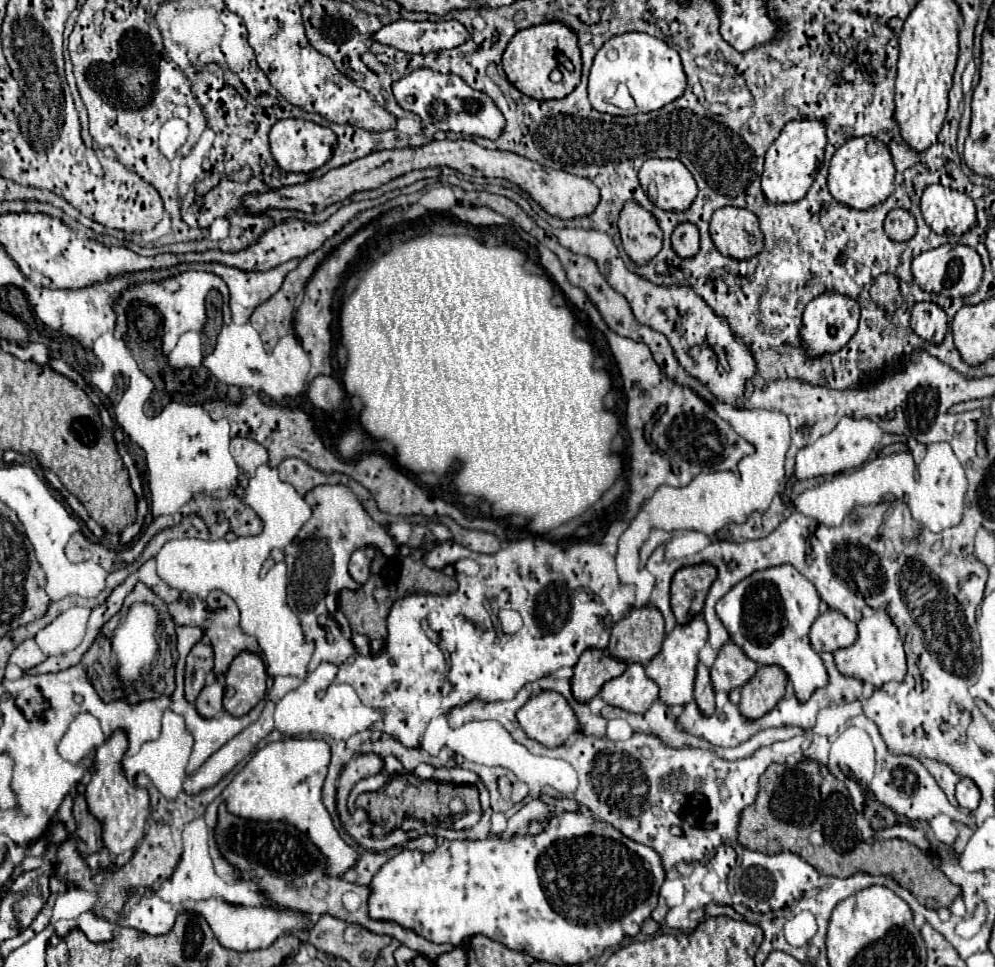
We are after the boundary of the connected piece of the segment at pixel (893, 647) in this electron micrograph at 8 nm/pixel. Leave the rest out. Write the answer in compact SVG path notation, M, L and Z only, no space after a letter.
M875 609L873 615L863 617L857 623L857 627L859 627L857 641L853 645L837 649L833 653L837 669L843 675L851 675L851 677L859 677L863 681L869 681L875 687L881 687L887 681L901 681L907 673L903 637L901 637L897 625L893 623L891 615L885 609Z

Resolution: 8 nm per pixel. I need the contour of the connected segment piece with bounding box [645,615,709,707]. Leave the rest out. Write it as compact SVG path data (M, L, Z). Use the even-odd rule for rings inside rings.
M695 615L685 625L675 625L675 629L665 637L661 651L645 665L647 677L655 679L659 685L659 699L667 705L685 705L693 699L693 683L695 683L695 669L697 669L697 655L699 649L707 643L709 629L703 615Z

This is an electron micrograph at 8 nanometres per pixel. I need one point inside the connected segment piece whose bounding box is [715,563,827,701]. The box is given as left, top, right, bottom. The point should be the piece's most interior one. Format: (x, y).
(769, 613)

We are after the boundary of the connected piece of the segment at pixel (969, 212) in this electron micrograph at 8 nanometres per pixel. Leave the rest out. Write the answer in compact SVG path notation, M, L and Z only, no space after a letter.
M933 183L923 191L921 213L935 233L961 235L977 223L971 197L941 183Z

